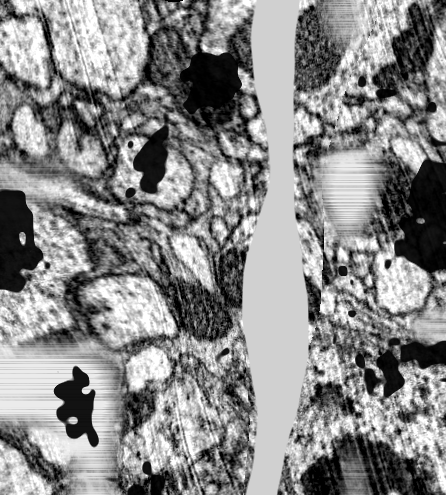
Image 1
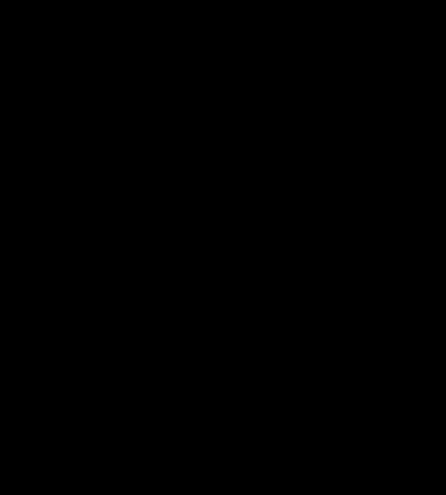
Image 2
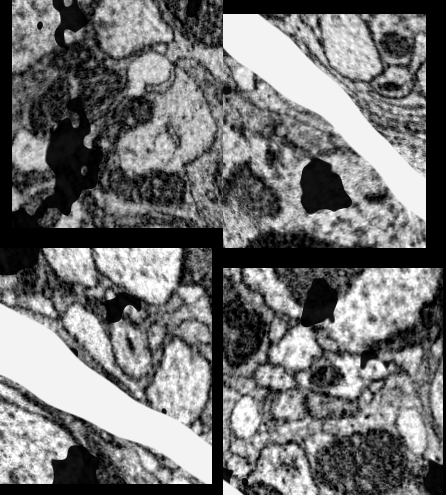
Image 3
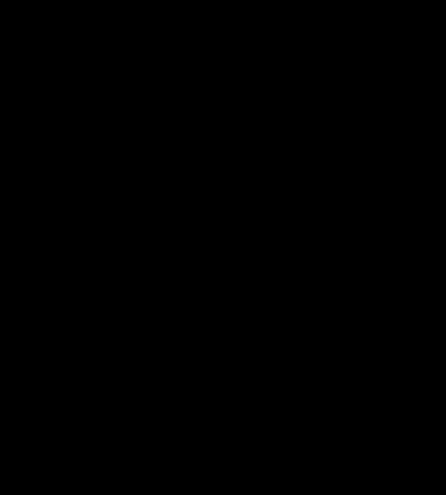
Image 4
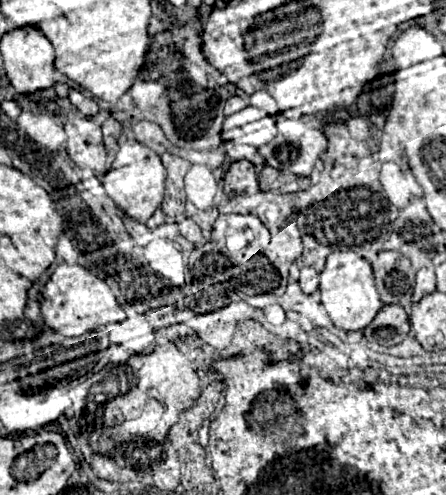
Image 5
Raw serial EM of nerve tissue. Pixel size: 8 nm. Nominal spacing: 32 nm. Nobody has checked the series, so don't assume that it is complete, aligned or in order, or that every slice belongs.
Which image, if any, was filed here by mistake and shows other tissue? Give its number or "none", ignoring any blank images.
none

